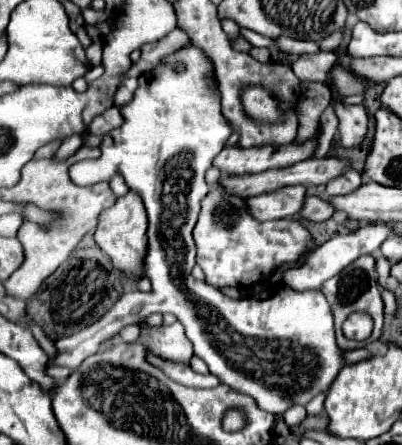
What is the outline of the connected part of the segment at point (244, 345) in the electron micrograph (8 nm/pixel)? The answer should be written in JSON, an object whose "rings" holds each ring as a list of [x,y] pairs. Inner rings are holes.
{"rings":[[[186,45],[174,55],[168,55],[162,59],[162,63],[144,73],[140,77],[140,85],[134,91],[132,101],[120,107],[120,113],[124,117],[124,123],[108,133],[102,135],[100,141],[100,157],[98,159],[84,159],[70,167],[70,179],[76,185],[94,185],[98,181],[110,181],[114,175],[122,175],[128,189],[140,195],[146,213],[148,213],[148,255],[146,255],[146,275],[152,277],[152,293],[140,293],[140,291],[128,291],[114,303],[114,307],[99,319],[82,327],[70,337],[58,339],[56,353],[48,359],[48,365],[62,365],[62,367],[78,367],[86,357],[94,355],[98,351],[98,345],[114,335],[118,335],[126,325],[140,323],[150,313],[174,313],[178,321],[186,327],[188,339],[194,345],[194,355],[204,359],[210,367],[210,373],[216,375],[222,383],[230,385],[232,389],[252,395],[260,407],[264,407],[270,413],[284,413],[292,405],[306,405],[314,395],[326,391],[332,383],[332,379],[338,375],[340,367],[344,365],[344,359],[340,355],[340,349],[334,339],[334,321],[330,315],[330,305],[326,303],[324,295],[320,291],[290,291],[290,287],[276,285],[268,291],[248,295],[244,299],[230,299],[222,295],[216,287],[196,281],[190,271],[194,267],[196,247],[192,241],[192,229],[198,219],[200,201],[210,191],[204,173],[212,165],[210,159],[222,151],[226,139],[230,137],[230,125],[226,123],[218,103],[220,95],[218,91],[208,87],[206,77],[212,73],[212,67],[206,59],[206,55]],[[176,61],[182,61],[186,69],[182,73],[176,73],[172,65]]]}

